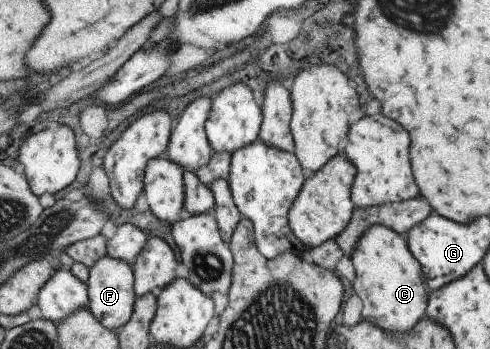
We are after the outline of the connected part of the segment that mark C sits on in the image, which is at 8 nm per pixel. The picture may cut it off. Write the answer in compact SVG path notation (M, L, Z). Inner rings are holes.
M381 224L369 226L352 247L350 260L354 268L353 291L362 302L362 318L386 332L406 332L425 314L429 286L418 261L407 247L405 236Z

